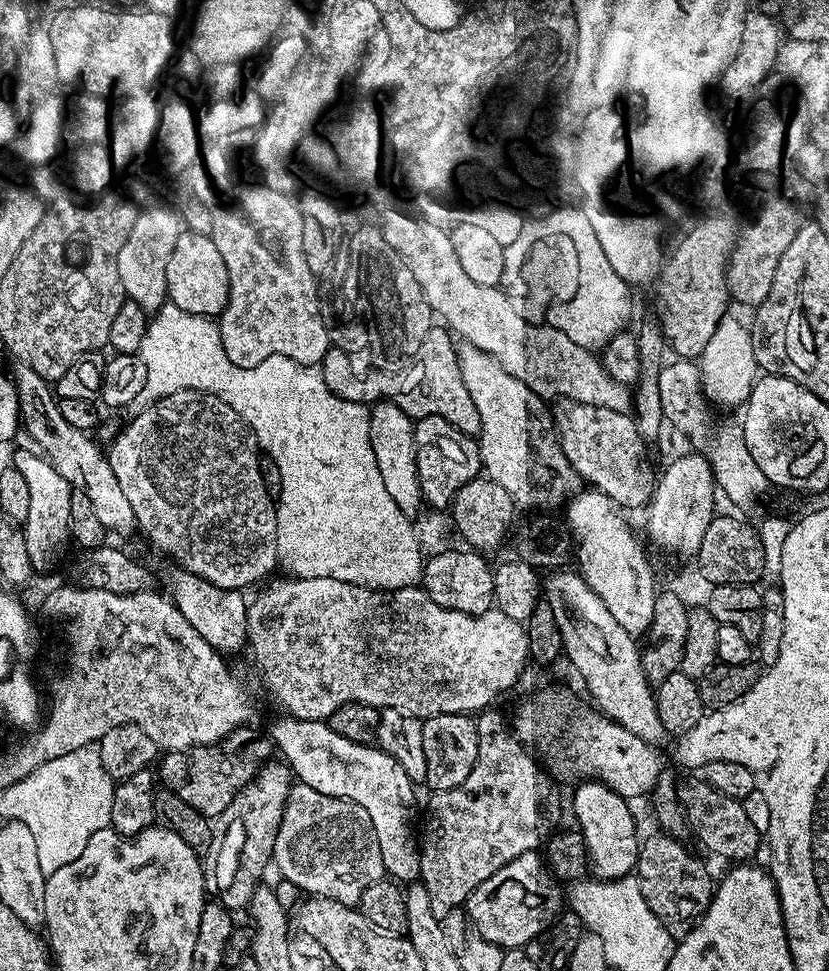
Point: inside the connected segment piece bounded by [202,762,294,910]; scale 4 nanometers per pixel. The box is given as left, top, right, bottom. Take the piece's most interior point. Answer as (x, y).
(243, 836)

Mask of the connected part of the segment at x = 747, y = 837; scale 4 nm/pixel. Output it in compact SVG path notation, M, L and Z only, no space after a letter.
M699 779L692 780L689 784L680 784L676 789L676 798L683 811L687 827L713 852L728 862L748 862L756 851L761 851L762 834L754 830L750 818L746 818L743 803L718 790L711 788L706 782Z

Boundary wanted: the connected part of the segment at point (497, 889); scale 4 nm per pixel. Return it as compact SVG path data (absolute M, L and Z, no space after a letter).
M527 851L476 887L465 900L464 910L467 910L479 939L505 950L523 948L559 916L564 906L564 892L559 886L541 853Z

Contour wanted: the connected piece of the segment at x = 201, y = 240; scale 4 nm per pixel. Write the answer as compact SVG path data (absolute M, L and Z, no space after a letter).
M181 231L178 242L174 242L170 262L166 262L166 286L168 300L174 306L178 306L178 310L209 318L219 317L228 301L230 286L226 262L222 262L222 254L218 254L218 246L214 246L211 235L203 236L197 232Z

